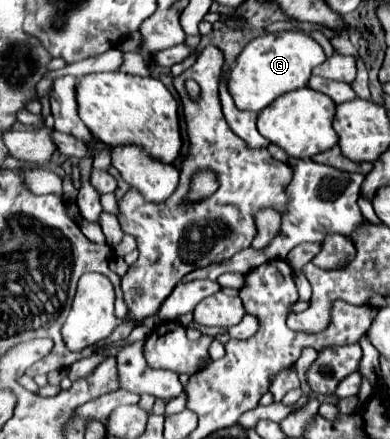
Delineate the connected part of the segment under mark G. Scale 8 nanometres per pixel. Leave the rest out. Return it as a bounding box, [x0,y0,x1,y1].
[227,31,325,113]

